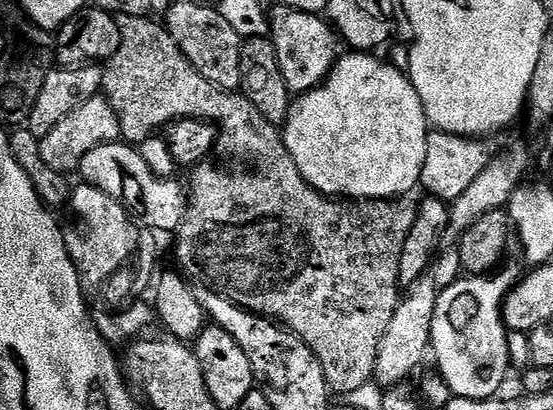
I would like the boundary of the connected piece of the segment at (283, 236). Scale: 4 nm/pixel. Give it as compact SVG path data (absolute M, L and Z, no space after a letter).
M118 16L116 21L120 27L120 45L116 53L103 65L104 84L102 95L104 99L110 102L114 114L118 118L121 137L127 143L138 146L161 126L169 124L171 120L193 116L199 120L207 120L208 123L215 124L218 133L216 148L226 159L241 160L242 163L248 164L248 168L215 168L212 162L205 162L191 173L191 176L193 175L192 188L190 184L186 192L184 220L181 221L180 227L174 236L174 239L176 239L176 260L181 264L179 267L182 269L183 275L197 285L204 284L200 286L224 296L227 300L234 302L238 307L244 308L248 312L256 312L260 316L266 316L279 322L289 332L299 336L318 358L318 362L328 379L329 389L333 393L349 394L358 390L359 387L366 386L376 374L376 355L378 354L378 346L382 342L382 334L386 334L386 326L390 326L390 318L394 318L394 310L400 305L402 299L402 285L400 283L402 246L406 242L406 234L410 234L410 226L414 224L415 207L411 203L408 205L409 201L404 198L395 200L350 200L323 196L321 192L314 190L302 178L294 158L288 153L288 147L284 144L281 129L275 124L266 122L266 118L262 118L262 114L258 114L254 102L247 100L243 92L239 90L223 92L218 86L206 82L206 78L202 78L202 74L198 74L198 70L194 70L194 66L182 54L182 50L178 50L178 42L174 42L174 38L170 38L170 34L163 23L156 21L155 24L152 18L148 16Z

